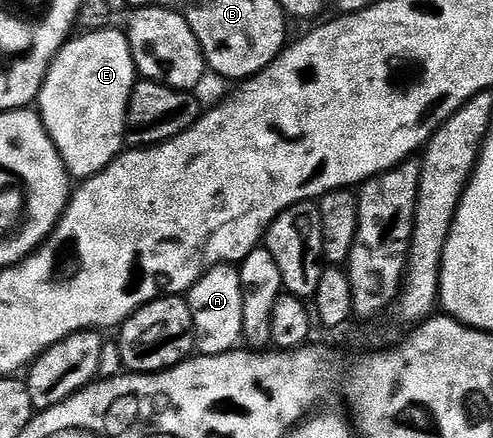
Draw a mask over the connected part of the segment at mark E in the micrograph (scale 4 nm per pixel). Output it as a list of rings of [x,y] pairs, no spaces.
[[[122,29],[95,30],[92,34],[74,38],[64,42],[63,49],[51,61],[43,86],[39,89],[37,113],[43,120],[48,136],[63,157],[68,174],[72,179],[86,180],[100,174],[124,149],[127,105],[137,81],[137,71],[131,45]]]

